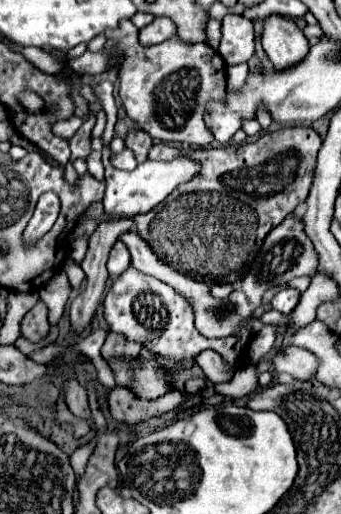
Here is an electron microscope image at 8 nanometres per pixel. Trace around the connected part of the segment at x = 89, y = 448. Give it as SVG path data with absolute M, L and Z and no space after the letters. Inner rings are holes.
M94 437L90 443L86 443L86 445L78 447L78 449L76 449L76 451L70 455L72 467L78 471L78 477L84 473L84 467L86 467L86 463L88 463L88 459L90 459L90 455L92 455L92 451L94 451L96 443L98 443L98 439Z

